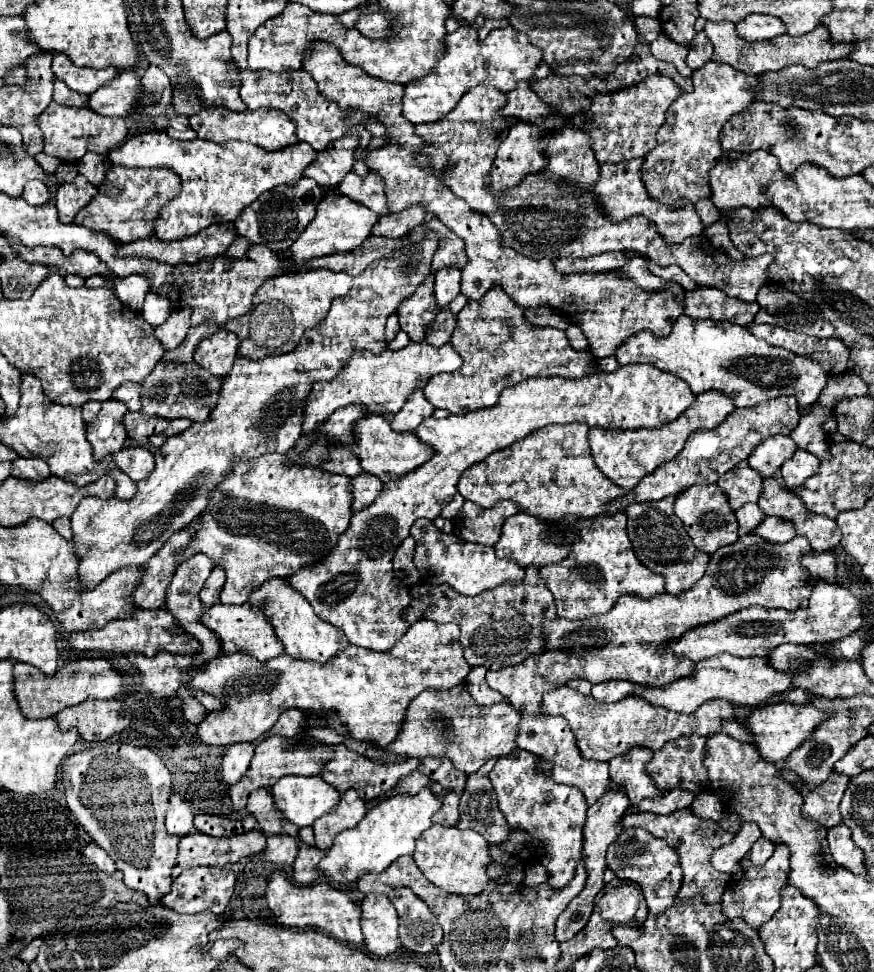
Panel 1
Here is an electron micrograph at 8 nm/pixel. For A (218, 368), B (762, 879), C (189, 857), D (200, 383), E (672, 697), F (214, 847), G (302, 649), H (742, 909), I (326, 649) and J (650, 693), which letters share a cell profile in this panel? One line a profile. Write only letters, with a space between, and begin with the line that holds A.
A
B H
C F
D
E J
G I

